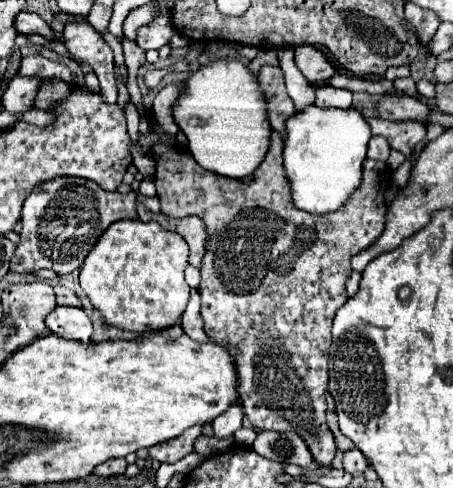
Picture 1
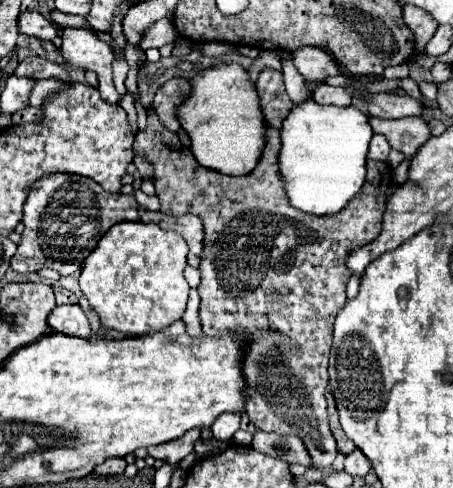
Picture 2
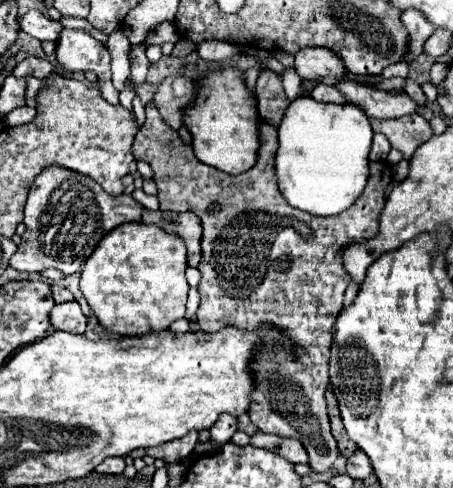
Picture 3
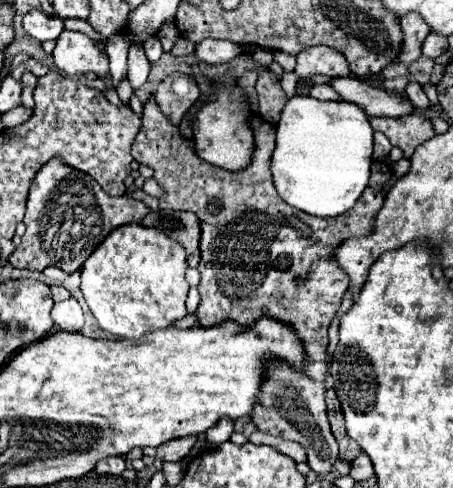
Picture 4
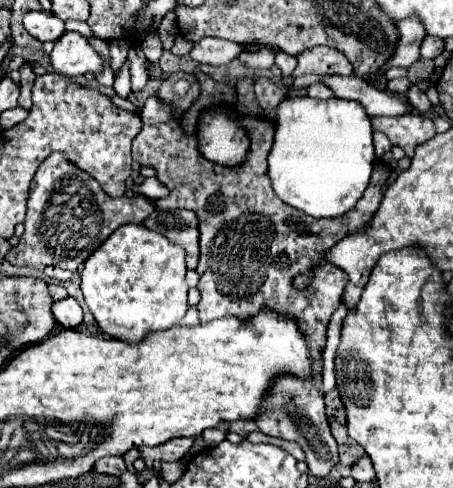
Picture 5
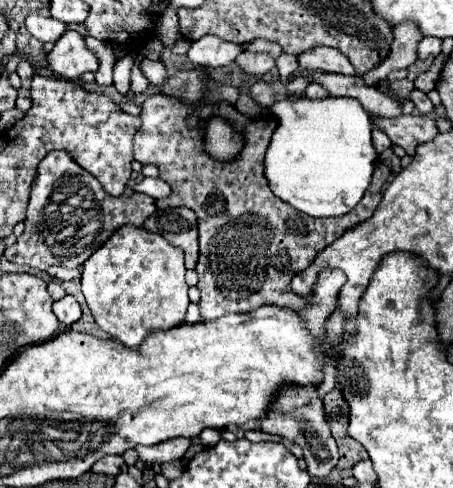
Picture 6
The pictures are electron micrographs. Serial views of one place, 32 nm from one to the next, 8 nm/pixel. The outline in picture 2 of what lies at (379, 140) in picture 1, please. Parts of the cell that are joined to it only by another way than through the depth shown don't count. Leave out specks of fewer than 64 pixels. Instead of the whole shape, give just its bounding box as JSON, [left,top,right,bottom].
[368,134,390,162]

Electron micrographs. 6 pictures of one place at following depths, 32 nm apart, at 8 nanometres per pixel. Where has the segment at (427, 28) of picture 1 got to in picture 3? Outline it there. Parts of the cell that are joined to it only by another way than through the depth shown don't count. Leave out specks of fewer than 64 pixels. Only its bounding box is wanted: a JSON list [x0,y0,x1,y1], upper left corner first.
[402,10,434,62]

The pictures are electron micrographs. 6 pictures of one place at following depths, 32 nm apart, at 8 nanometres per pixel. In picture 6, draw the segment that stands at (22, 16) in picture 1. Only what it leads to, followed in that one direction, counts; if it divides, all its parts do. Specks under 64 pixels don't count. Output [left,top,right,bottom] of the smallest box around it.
[26,12,66,42]

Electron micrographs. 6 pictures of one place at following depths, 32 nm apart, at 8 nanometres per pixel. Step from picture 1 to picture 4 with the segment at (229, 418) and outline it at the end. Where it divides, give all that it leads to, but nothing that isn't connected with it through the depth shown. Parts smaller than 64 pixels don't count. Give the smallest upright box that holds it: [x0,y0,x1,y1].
[206,418,234,444]

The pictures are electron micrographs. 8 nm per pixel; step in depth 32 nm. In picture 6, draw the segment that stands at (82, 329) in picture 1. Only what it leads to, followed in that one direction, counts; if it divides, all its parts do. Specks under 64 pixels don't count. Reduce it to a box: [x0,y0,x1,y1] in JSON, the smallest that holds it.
[54,296,82,326]

